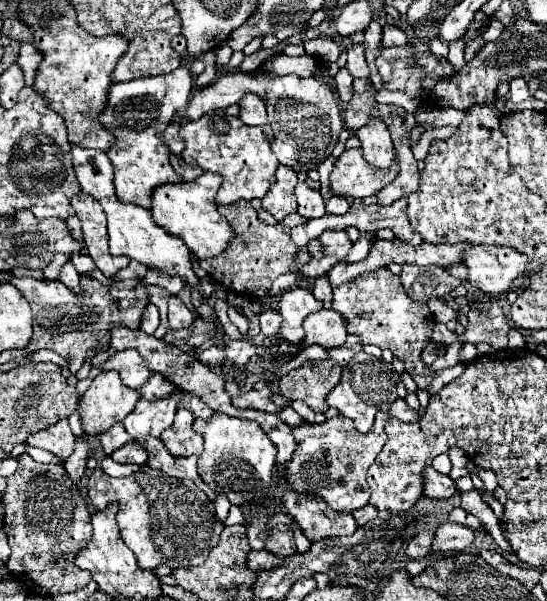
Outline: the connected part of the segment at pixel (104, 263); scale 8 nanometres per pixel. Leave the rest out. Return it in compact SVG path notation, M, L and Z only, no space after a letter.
M78 193L70 199L76 215L82 221L82 235L88 249L88 255L94 259L96 267L106 275L112 277L120 269L128 267L128 257L114 257L108 251L108 235L106 235L106 223L104 223L104 211L100 203L88 193Z

